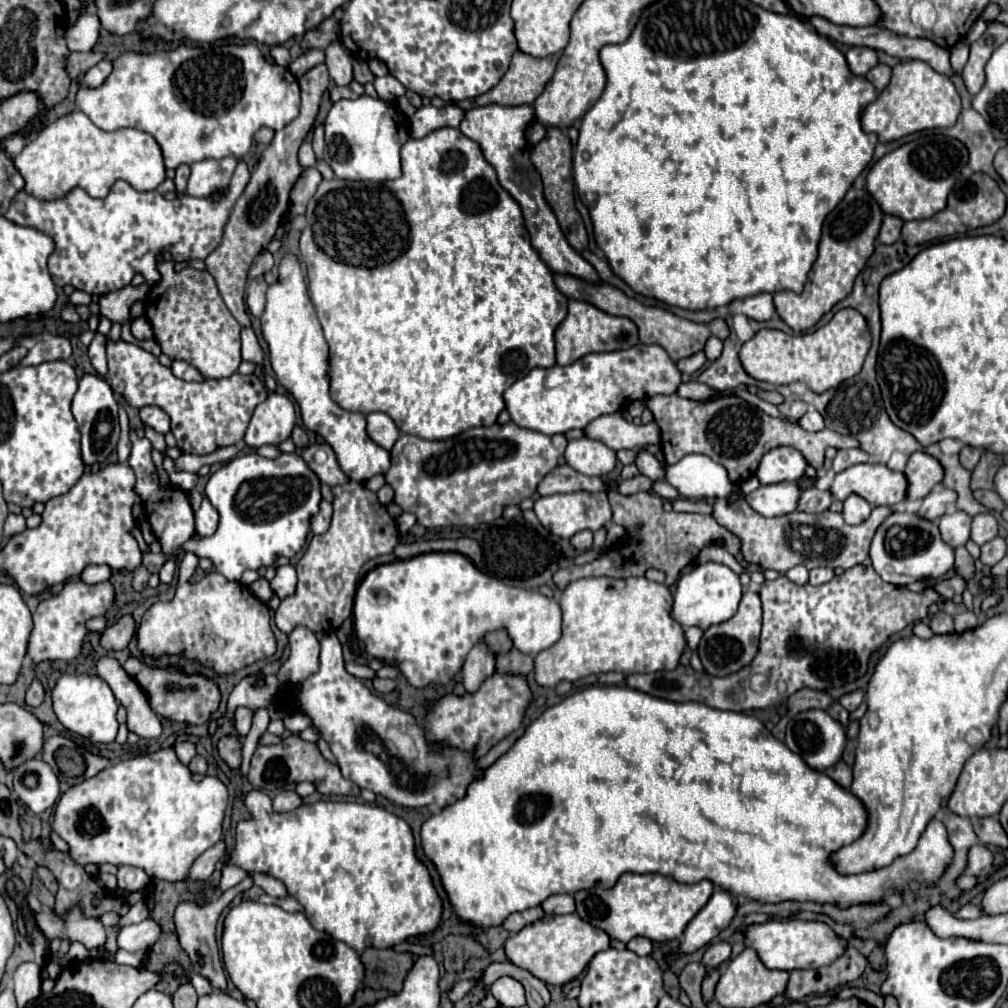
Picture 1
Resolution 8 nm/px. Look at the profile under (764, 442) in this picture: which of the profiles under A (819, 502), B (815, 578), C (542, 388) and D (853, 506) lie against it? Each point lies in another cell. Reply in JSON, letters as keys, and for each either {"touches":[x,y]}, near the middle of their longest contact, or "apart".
{"A":"apart","B":"apart","C":{"touches":[660,394]},"D":"apart"}

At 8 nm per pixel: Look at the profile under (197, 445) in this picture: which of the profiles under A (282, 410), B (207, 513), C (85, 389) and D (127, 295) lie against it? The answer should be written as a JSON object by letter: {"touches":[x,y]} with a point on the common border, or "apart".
{"A":{"touches":[251,416]},"B":"apart","C":{"touches":[111,388]},"D":{"touches":[139,346]}}

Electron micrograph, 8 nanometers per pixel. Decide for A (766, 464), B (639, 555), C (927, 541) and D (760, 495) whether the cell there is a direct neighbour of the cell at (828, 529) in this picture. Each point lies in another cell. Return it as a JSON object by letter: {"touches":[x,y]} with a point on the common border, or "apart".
{"A":"apart","B":{"touches":[728,531]},"C":{"touches":[876,531]},"D":{"touches":[762,514]}}

